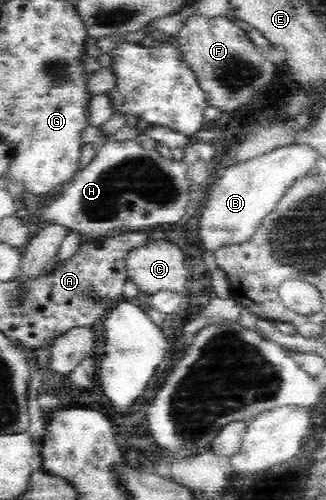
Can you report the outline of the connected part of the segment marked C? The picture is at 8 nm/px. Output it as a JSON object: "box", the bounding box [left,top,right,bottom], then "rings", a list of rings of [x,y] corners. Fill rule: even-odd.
{"box":[125,237,191,302],"rings":[[[150,237],[142,245],[132,248],[126,254],[125,268],[127,278],[139,289],[144,302],[158,291],[174,291],[186,295],[184,287],[190,280],[191,274],[186,268],[186,255],[182,247],[170,239],[166,241]]]}

